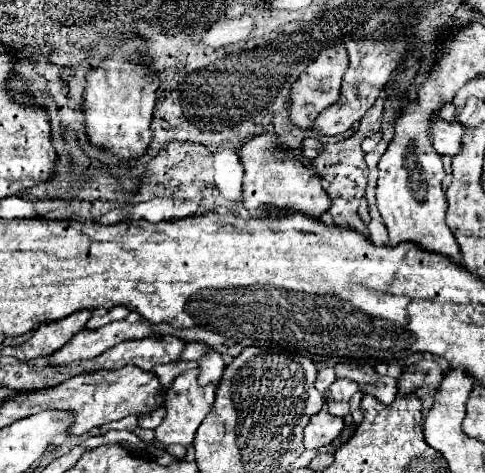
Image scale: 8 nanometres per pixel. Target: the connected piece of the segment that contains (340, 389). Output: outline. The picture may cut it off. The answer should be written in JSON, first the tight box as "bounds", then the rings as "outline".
{"bounds":[325,380,359,402],"outline":[[[335,380],[327,390],[325,390],[325,400],[329,402],[329,400],[345,400],[345,402],[349,402],[349,398],[357,392],[359,388],[357,388],[357,384],[355,382],[351,382],[351,380]]]}

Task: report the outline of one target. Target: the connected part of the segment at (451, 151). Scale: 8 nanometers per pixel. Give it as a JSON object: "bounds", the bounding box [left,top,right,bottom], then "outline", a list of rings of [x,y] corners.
{"bounds":[433,120,465,156],"outline":[[[437,120],[433,122],[433,148],[441,156],[457,156],[457,152],[463,148],[463,134],[465,126],[457,122],[447,124],[445,120]]]}

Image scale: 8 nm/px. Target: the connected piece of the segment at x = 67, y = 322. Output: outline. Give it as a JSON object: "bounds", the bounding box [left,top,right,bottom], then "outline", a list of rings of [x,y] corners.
{"bounds":[3,310,91,362],"outline":[[[81,310],[81,312],[69,314],[61,320],[45,322],[33,332],[31,340],[23,342],[21,346],[9,346],[3,350],[3,354],[13,356],[23,362],[39,358],[39,356],[49,356],[51,352],[65,346],[77,332],[85,330],[89,318],[91,318],[91,310]]]}

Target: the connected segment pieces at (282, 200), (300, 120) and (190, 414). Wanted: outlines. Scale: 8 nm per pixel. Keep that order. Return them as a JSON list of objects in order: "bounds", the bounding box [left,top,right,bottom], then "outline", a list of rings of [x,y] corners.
[{"bounds":[241,132,329,218],"outline":[[[275,132],[251,134],[241,146],[241,166],[245,170],[243,178],[243,204],[251,216],[261,216],[257,210],[277,208],[277,210],[299,210],[313,218],[319,218],[329,210],[329,196],[321,186],[321,178],[313,168],[305,166],[299,156],[289,148],[281,148],[279,136]]]},{"bounds":[291,44,349,128],"outline":[[[337,44],[333,48],[327,48],[325,52],[321,52],[321,56],[317,56],[317,60],[313,60],[305,72],[295,80],[293,88],[291,88],[291,120],[293,124],[297,124],[299,128],[311,128],[315,118],[329,108],[331,104],[335,104],[339,100],[339,88],[341,88],[341,78],[345,74],[349,64],[347,50],[343,44]]]},{"bounds":[155,372,215,448],"outline":[[[183,372],[181,376],[177,376],[173,386],[169,386],[169,400],[165,400],[167,416],[165,416],[163,424],[155,428],[155,438],[165,446],[181,444],[181,446],[189,448],[195,440],[195,432],[197,432],[199,424],[213,410],[213,402],[215,402],[215,388],[213,386],[201,388],[197,384],[197,372]]]}]

